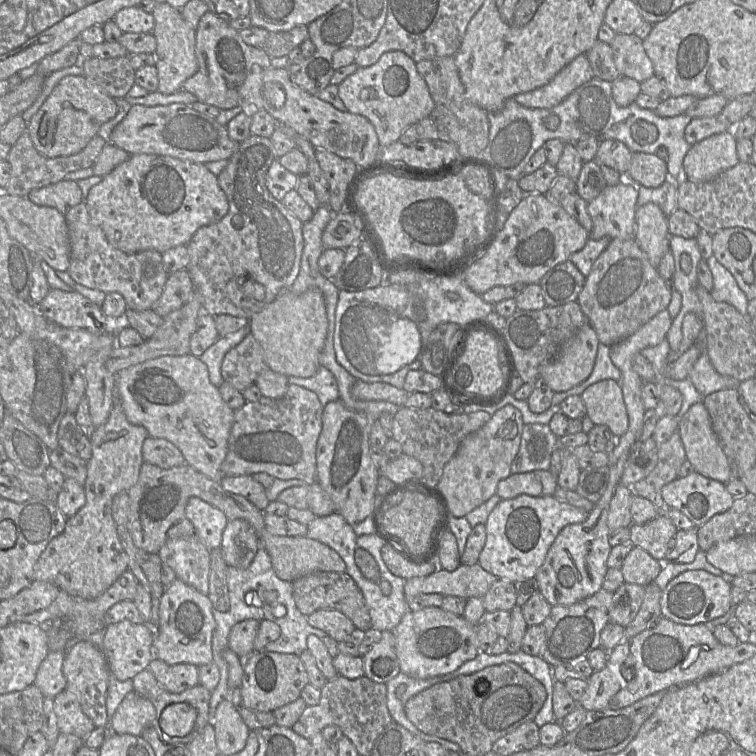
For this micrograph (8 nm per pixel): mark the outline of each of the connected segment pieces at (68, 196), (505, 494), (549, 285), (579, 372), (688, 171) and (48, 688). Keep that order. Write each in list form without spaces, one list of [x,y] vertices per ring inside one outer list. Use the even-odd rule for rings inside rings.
[[[65,179],[32,190],[29,193],[28,198],[36,205],[55,208],[64,216],[71,207],[84,201],[81,189],[77,182]]]
[[[535,470],[509,475],[497,484],[496,494],[502,500],[523,494],[532,497],[553,496],[557,487],[557,478],[549,470]]]
[[[570,260],[555,266],[538,283],[543,291],[546,306],[560,306],[577,301],[585,279]]]
[[[584,324],[562,345],[556,357],[542,366],[540,382],[555,393],[579,385],[593,370],[599,343],[595,330]]]
[[[733,130],[710,136],[690,147],[683,161],[683,178],[708,182],[739,163]]]
[[[49,651],[37,670],[34,684],[46,698],[54,698],[65,690],[66,679],[62,671],[65,655],[64,651]]]

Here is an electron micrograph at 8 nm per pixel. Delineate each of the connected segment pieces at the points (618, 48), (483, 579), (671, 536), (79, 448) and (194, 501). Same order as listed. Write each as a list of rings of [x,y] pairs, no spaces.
[[[616,34],[610,45],[621,77],[642,83],[655,75],[653,64],[645,52],[641,38],[635,34]]]
[[[478,563],[460,566],[454,571],[437,569],[434,573],[406,580],[406,602],[419,594],[439,593],[463,599],[483,598],[498,578],[484,570]]]
[[[665,514],[643,524],[630,526],[630,541],[635,547],[647,551],[654,559],[665,561],[670,550],[675,546],[678,529]]]
[[[66,413],[58,429],[59,447],[84,462],[92,456],[90,440],[83,434],[76,422],[75,414]]]
[[[191,497],[185,515],[209,551],[221,547],[222,534],[229,521],[223,511],[198,497]]]

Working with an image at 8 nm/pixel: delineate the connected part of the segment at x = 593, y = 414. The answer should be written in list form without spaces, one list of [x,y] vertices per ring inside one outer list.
[[[612,379],[587,387],[580,395],[588,417],[594,425],[607,426],[611,433],[622,437],[628,430],[629,418],[620,384]]]

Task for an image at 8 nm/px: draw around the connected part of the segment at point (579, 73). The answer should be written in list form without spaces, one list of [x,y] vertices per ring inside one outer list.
[[[580,55],[546,85],[513,98],[526,108],[549,109],[560,104],[573,91],[593,78],[594,74],[587,55]]]

